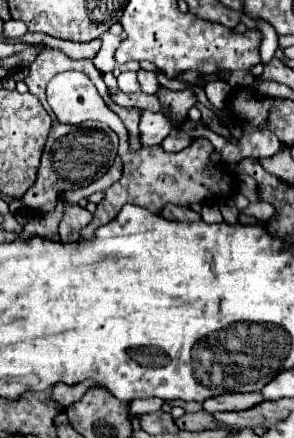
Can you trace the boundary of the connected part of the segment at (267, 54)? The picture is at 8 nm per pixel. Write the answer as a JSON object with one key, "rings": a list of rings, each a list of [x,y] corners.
{"rings":[[[254,19],[254,21],[256,21],[256,29],[262,35],[262,41],[260,41],[262,63],[268,63],[274,57],[274,51],[278,49],[278,35],[272,29],[272,25],[268,25],[268,21],[260,21],[260,19]]]}

